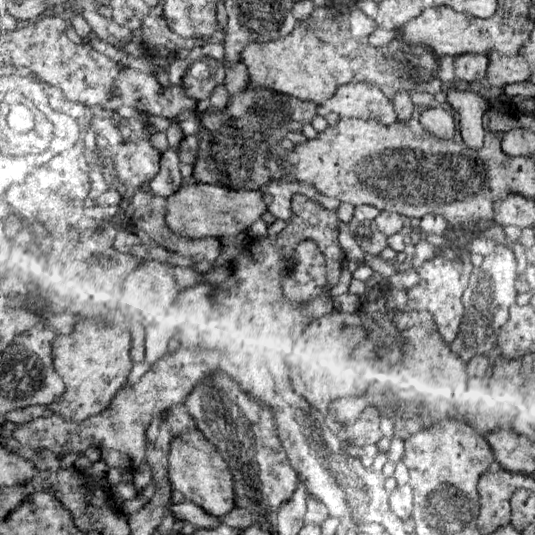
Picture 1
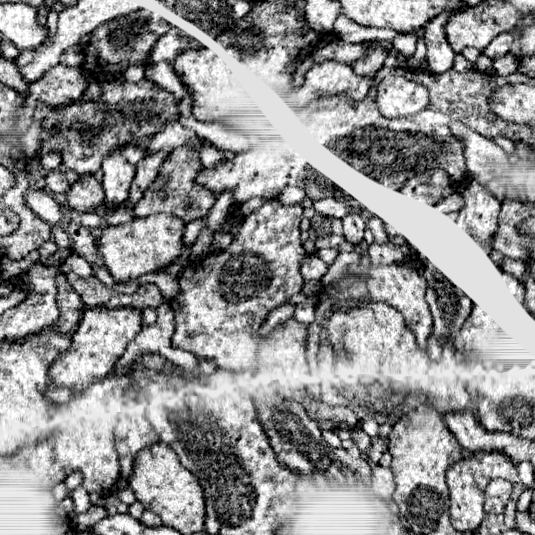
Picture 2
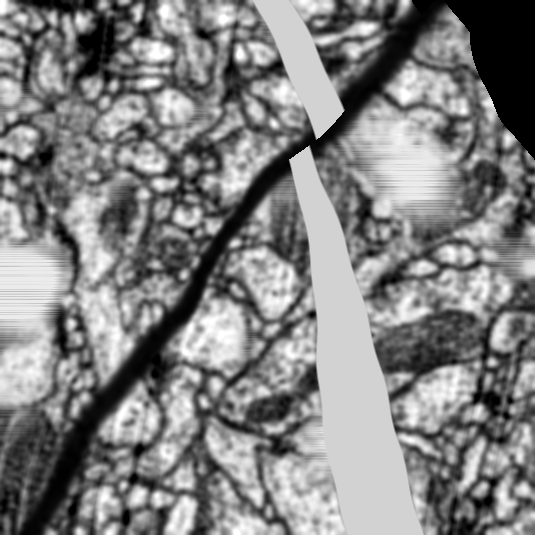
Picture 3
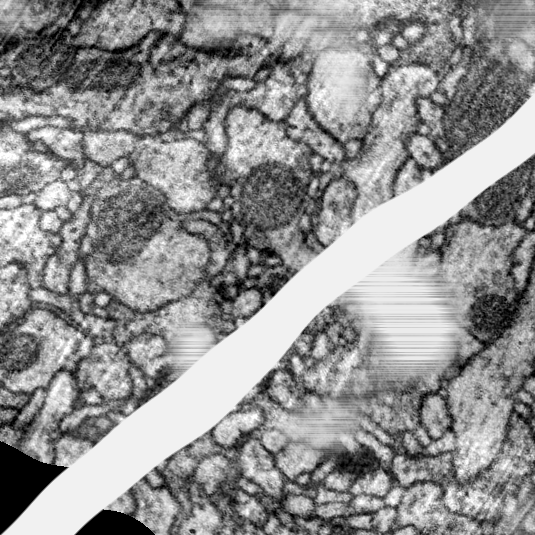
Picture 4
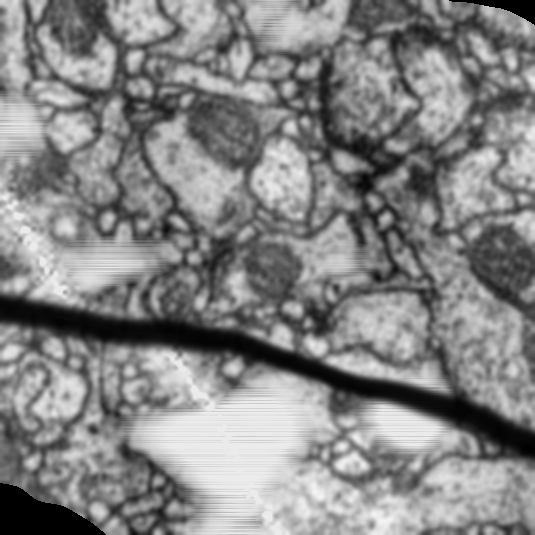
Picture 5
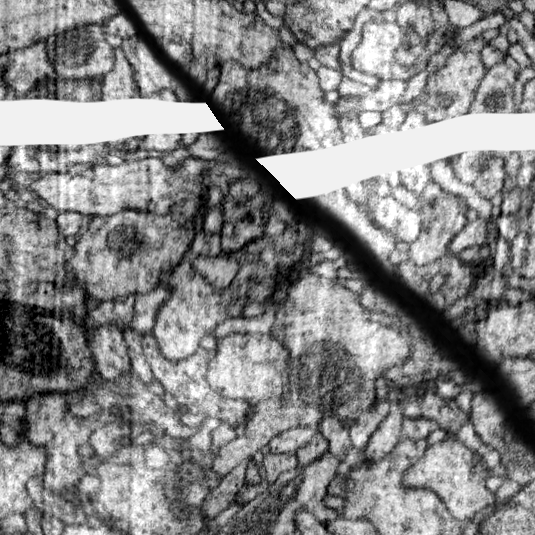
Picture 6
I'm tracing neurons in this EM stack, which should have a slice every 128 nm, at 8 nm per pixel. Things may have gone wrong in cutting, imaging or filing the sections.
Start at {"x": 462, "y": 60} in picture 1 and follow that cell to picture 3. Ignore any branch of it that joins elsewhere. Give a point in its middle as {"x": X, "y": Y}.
{"x": 20, "y": 140}

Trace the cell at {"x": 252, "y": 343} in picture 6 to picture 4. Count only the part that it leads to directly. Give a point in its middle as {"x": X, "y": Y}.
{"x": 176, "y": 168}

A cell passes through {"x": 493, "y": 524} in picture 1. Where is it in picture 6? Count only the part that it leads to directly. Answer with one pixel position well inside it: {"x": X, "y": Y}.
{"x": 447, "y": 468}

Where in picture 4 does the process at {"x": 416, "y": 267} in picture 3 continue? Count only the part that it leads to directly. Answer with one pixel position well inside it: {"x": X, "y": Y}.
{"x": 102, "y": 147}

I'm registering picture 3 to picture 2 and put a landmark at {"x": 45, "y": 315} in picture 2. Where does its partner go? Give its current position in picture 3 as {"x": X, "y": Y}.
{"x": 193, "y": 493}

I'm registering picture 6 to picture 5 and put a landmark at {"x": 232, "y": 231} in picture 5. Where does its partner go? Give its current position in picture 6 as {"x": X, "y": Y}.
{"x": 305, "y": 290}

